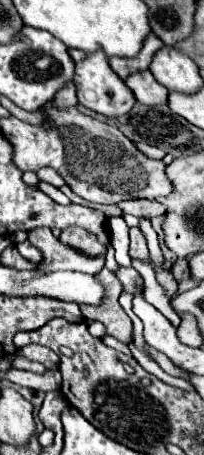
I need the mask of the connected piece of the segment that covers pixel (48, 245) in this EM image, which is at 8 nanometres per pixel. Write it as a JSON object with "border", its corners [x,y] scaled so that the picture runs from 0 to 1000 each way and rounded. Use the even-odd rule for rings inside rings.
{"border":[[[245,501],[147,505],[137,527],[167,541],[186,541],[186,549],[206,554],[206,576],[186,576],[186,585],[167,593],[216,593],[216,602],[235,602],[235,593],[255,593],[255,598],[382,593],[382,598],[422,598],[422,602],[471,602],[510,585],[510,567],[431,567],[431,563],[353,549],[343,541],[324,541],[284,523],[265,523]]]}

